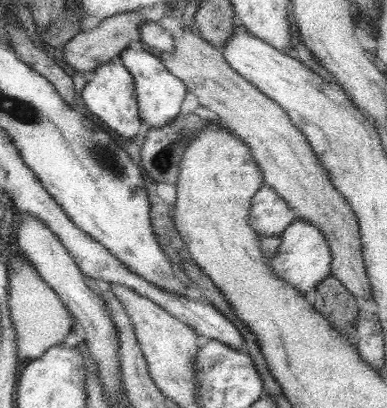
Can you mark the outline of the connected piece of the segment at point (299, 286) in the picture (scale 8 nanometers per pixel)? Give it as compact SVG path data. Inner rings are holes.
M294 219L278 236L280 243L272 257L268 258L268 265L275 276L297 289L301 294L313 290L330 275L331 255L324 236L308 221Z

